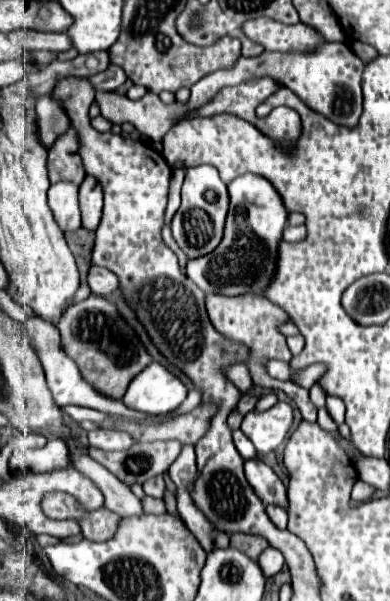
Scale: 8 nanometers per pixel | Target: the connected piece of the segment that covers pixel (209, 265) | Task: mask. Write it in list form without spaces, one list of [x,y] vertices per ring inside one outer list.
[[[243,174],[229,184],[229,214],[221,244],[201,258],[189,260],[187,276],[205,292],[239,296],[263,292],[271,282],[277,264],[277,244],[287,224],[287,210],[277,190],[263,176]]]

